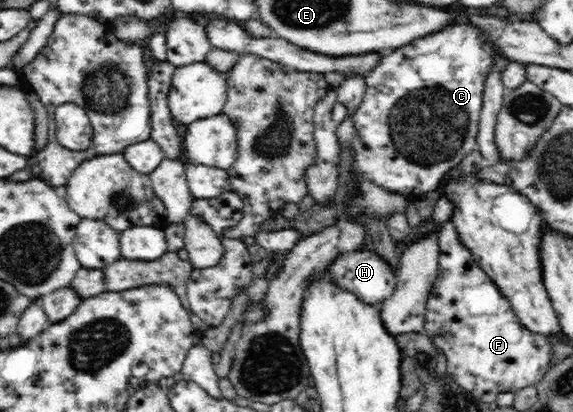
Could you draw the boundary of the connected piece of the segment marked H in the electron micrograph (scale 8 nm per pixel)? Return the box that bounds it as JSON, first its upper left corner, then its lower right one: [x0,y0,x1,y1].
[327,247,396,306]

